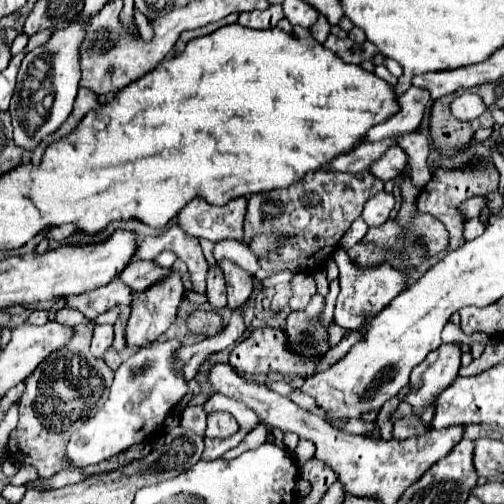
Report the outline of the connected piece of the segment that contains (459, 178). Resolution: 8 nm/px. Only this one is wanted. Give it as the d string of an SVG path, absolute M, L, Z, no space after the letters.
M475 156L471 164L463 166L463 168L451 168L451 170L437 170L433 174L433 178L429 180L429 184L421 190L419 198L417 198L417 212L429 212L431 216L435 216L437 220L441 220L445 224L445 228L449 230L451 236L451 248L461 248L465 244L463 238L463 228L465 228L465 216L459 210L459 204L475 194L481 192L495 192L499 186L499 170L491 160L485 160L481 156Z

